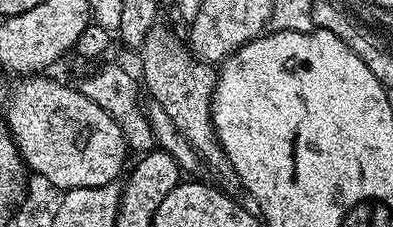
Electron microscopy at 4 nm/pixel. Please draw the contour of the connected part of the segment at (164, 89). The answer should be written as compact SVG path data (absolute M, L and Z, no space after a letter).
M164 24L154 26L147 40L140 46L139 54L142 74L140 77L148 97L159 102L160 107L171 116L172 123L179 128L179 132L187 138L192 148L195 148L202 163L206 167L209 165L221 177L220 185L229 192L240 191L241 178L223 152L221 143L217 141L213 123L213 90L217 87L218 71L212 65L200 62L188 45L182 39L180 42Z

